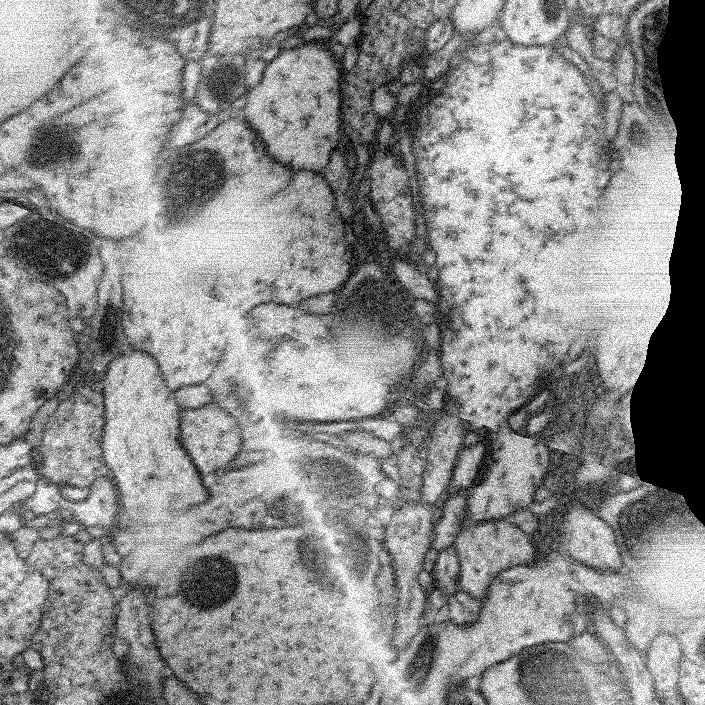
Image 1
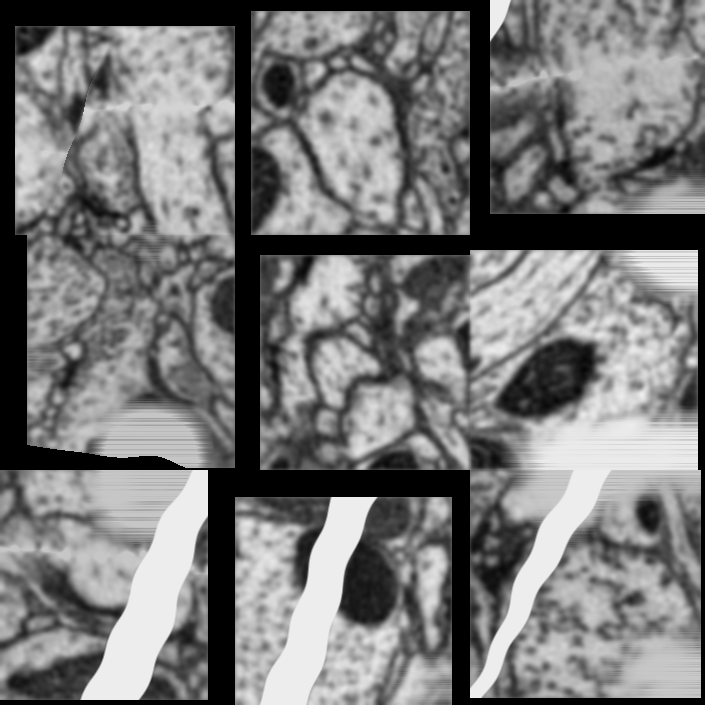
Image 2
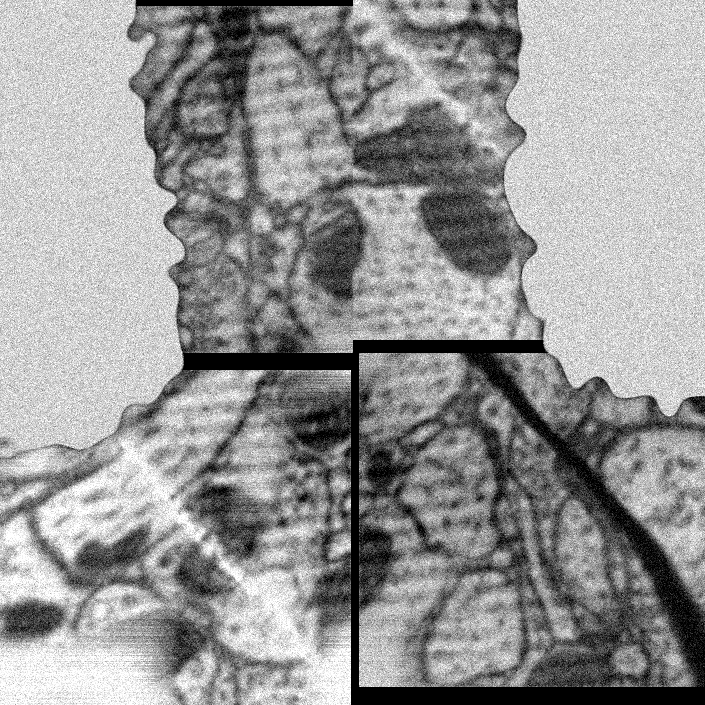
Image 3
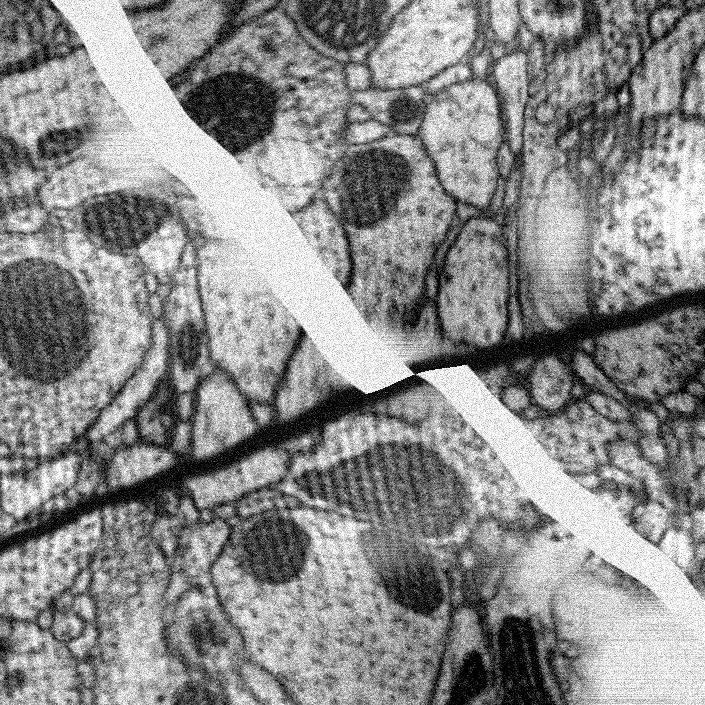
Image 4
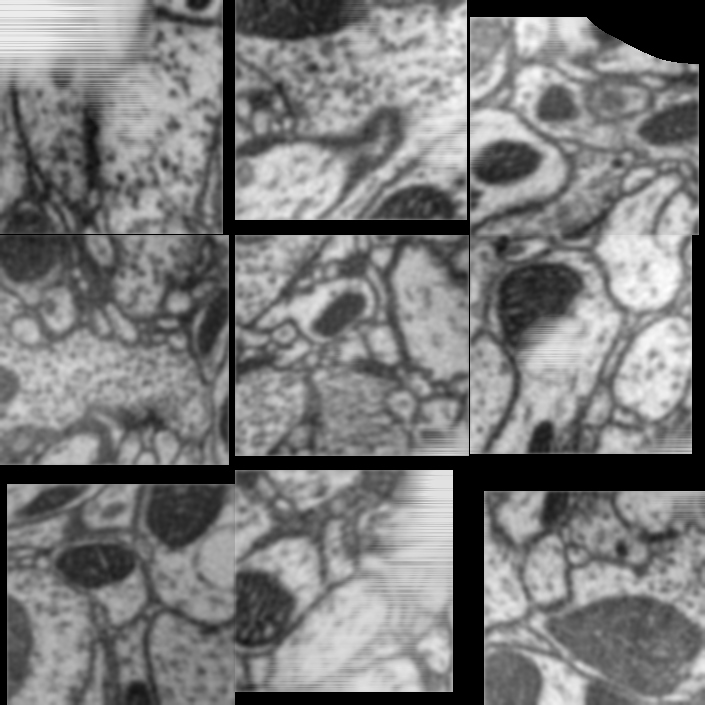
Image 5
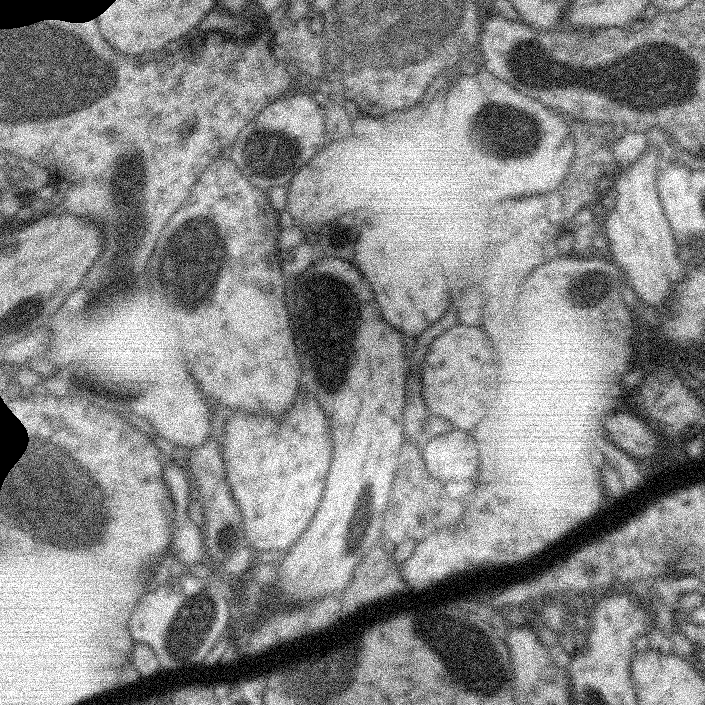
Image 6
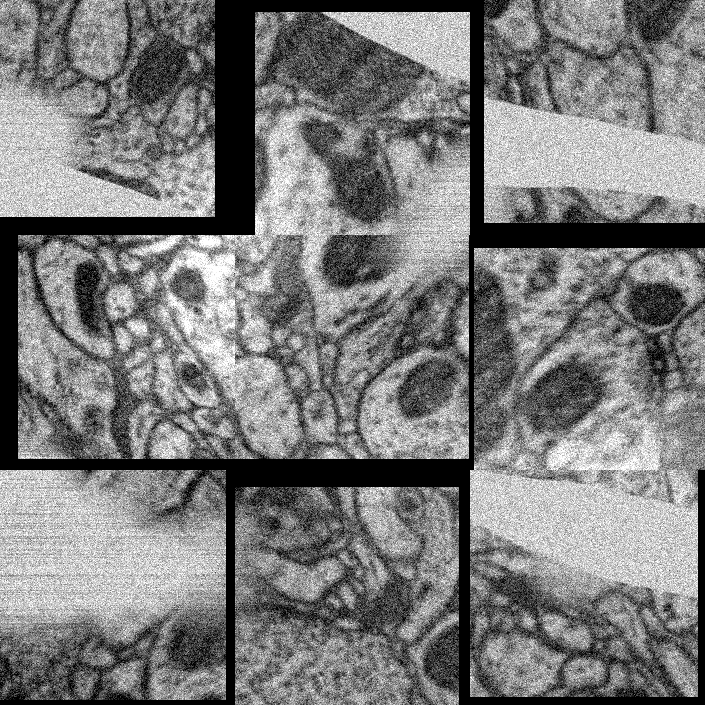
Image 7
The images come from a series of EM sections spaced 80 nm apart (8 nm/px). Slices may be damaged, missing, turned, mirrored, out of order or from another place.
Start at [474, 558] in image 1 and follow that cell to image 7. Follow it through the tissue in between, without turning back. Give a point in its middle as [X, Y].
[520, 669]

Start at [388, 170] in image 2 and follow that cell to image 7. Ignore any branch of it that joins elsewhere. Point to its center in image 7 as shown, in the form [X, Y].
[256, 393]

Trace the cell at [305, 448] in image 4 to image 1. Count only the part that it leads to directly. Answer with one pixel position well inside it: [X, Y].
[212, 436]

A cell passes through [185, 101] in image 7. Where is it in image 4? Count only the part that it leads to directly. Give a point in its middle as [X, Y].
[550, 381]

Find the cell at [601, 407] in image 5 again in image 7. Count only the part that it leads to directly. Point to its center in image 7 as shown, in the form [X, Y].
[52, 59]

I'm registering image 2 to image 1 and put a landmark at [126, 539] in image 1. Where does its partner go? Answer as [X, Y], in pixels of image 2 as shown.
[169, 250]

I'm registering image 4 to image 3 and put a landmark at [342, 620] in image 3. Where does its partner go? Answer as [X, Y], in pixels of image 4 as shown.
[369, 194]

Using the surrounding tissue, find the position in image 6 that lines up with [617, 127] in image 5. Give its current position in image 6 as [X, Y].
[591, 85]

